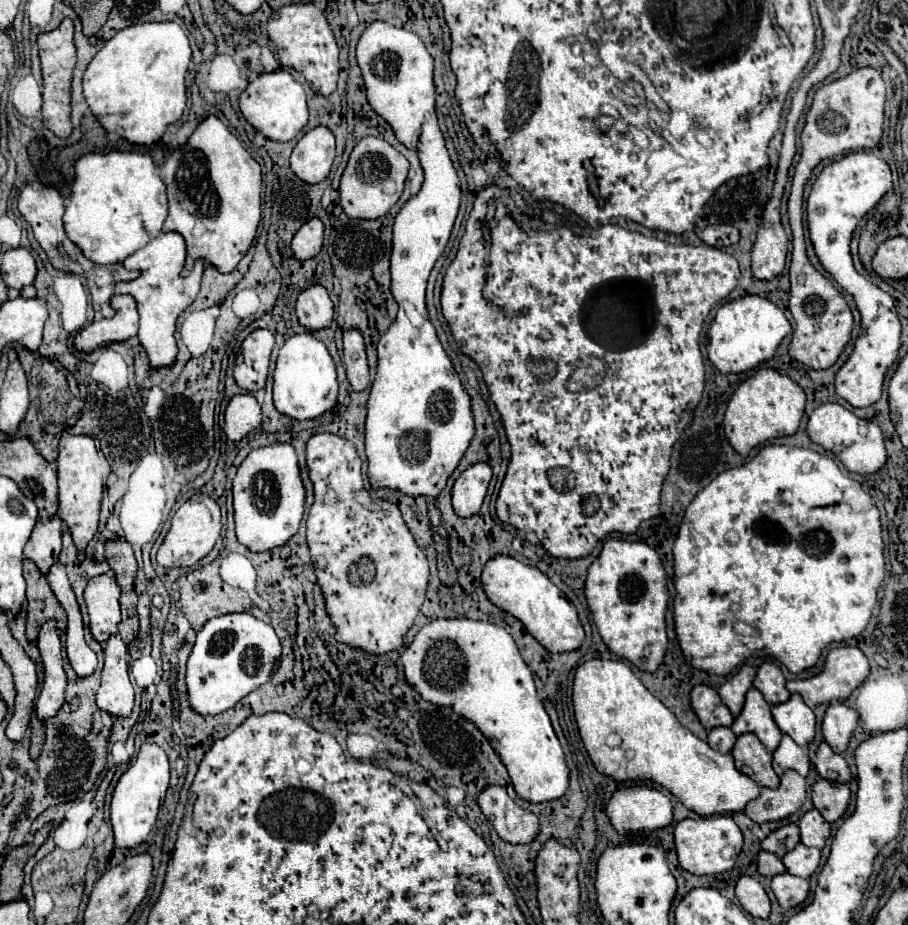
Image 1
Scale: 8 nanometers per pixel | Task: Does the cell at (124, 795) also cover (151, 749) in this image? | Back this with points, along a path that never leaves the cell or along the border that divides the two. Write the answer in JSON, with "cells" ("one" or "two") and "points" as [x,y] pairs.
{"cells":"one","points":[[148,777]]}

